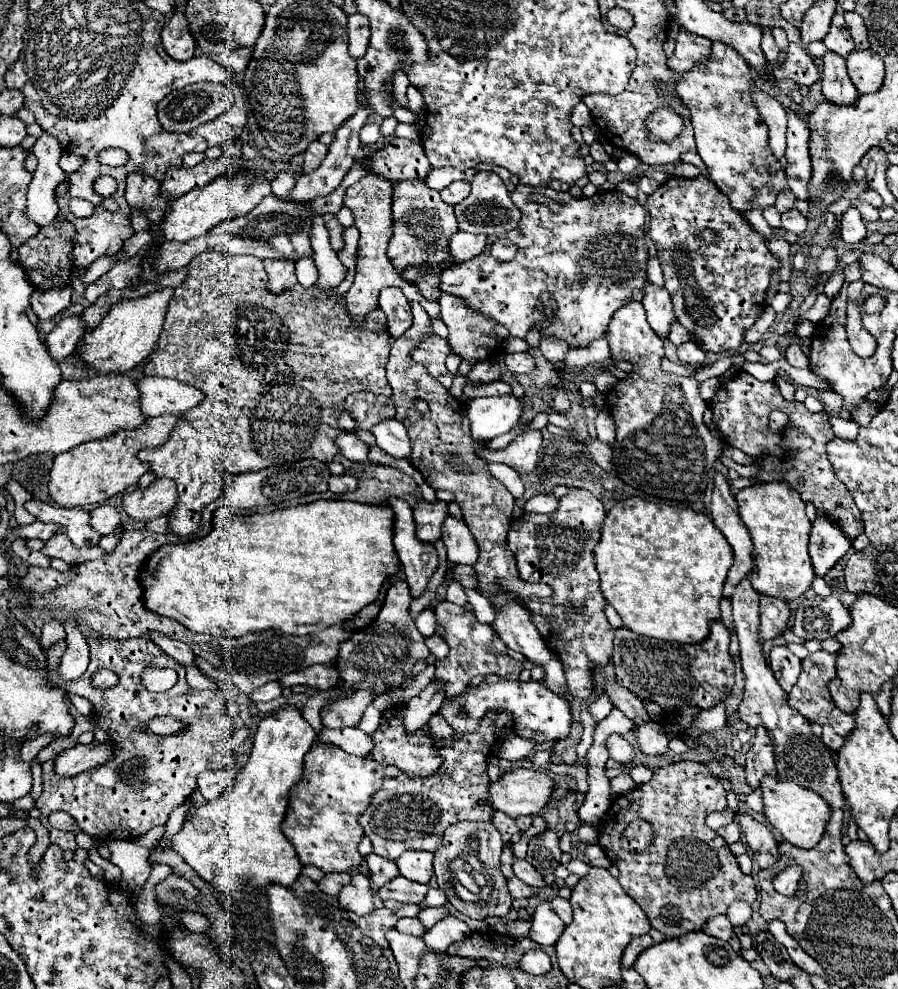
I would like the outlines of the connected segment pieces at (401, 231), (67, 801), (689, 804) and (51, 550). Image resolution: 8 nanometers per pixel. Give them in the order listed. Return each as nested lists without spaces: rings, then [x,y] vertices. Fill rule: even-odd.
[[[420,179],[398,181],[394,183],[394,191],[392,191],[392,223],[394,223],[394,235],[388,245],[388,259],[398,269],[398,273],[404,273],[408,265],[434,263],[436,273],[430,273],[428,277],[420,277],[420,281],[416,281],[416,287],[420,295],[424,295],[426,299],[438,301],[440,273],[456,265],[454,261],[448,261],[448,239],[452,237],[452,233],[458,233],[458,223],[456,223],[452,205],[444,203],[440,193],[430,189]]]
[[[96,635],[86,637],[90,649],[90,663],[82,677],[74,681],[61,681],[58,666],[66,649],[66,639],[50,645],[48,653],[48,680],[51,687],[64,687],[68,693],[86,697],[94,709],[98,725],[108,731],[110,741],[116,743],[114,757],[76,777],[58,777],[54,763],[42,767],[42,797],[36,807],[42,813],[42,825],[50,831],[50,841],[60,849],[70,849],[74,841],[72,831],[54,829],[48,821],[50,813],[64,811],[76,825],[90,837],[102,839],[136,839],[156,825],[166,825],[172,809],[182,805],[196,789],[196,775],[202,771],[216,771],[236,763],[226,741],[234,733],[234,723],[226,711],[226,697],[222,689],[198,691],[186,683],[184,667],[166,655],[150,639],[124,639],[112,641]],[[144,667],[170,667],[178,669],[178,683],[166,693],[150,693],[142,685],[140,673]],[[96,669],[110,669],[118,675],[118,685],[110,689],[96,689],[92,675]],[[152,717],[174,717],[188,723],[180,735],[150,735],[140,731],[138,725]]]
[[[678,761],[654,769],[654,777],[648,783],[636,787],[634,791],[622,797],[616,797],[610,811],[600,821],[600,847],[604,849],[608,859],[620,869],[618,881],[622,889],[642,907],[642,911],[648,915],[650,925],[668,937],[680,937],[682,933],[700,931],[710,917],[726,913],[732,901],[748,901],[752,905],[758,899],[754,879],[740,871],[736,857],[728,849],[728,843],[706,825],[706,817],[710,813],[724,809],[726,809],[724,785],[710,775],[708,767],[696,761]],[[634,819],[644,819],[654,829],[652,845],[644,853],[630,853],[618,849],[618,837]]]
[[[56,533],[54,537],[50,537],[44,547],[42,547],[42,553],[50,559],[62,559],[70,565],[80,565],[88,559],[96,559],[100,557],[104,551],[102,549],[76,549],[72,545],[72,541],[68,541],[66,533]]]

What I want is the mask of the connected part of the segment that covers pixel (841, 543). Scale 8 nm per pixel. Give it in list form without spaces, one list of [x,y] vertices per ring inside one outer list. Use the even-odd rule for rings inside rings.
[[[818,515],[810,529],[810,559],[814,567],[814,575],[824,577],[840,557],[844,557],[850,549],[850,541],[844,533],[824,515]]]

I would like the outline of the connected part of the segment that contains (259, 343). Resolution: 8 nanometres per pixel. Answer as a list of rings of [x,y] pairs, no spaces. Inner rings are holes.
[[[200,253],[200,257],[194,257],[188,265],[188,277],[186,281],[174,289],[174,295],[170,299],[170,305],[168,305],[168,313],[166,313],[166,323],[164,323],[164,329],[160,333],[160,339],[158,339],[158,351],[152,353],[152,361],[146,361],[142,367],[144,367],[144,373],[146,375],[156,375],[156,377],[172,377],[172,379],[178,379],[182,383],[188,383],[196,389],[200,389],[206,397],[204,401],[186,411],[186,419],[182,419],[168,443],[164,443],[162,447],[158,449],[152,449],[152,451],[140,451],[138,457],[146,463],[150,463],[150,469],[152,473],[162,479],[172,479],[178,487],[178,501],[176,501],[176,507],[172,509],[170,513],[170,521],[168,521],[168,531],[174,533],[174,535],[190,535],[194,531],[200,529],[200,513],[202,509],[220,497],[222,493],[222,481],[228,479],[228,477],[236,477],[240,473],[248,473],[248,471],[260,471],[260,469],[266,469],[266,467],[272,467],[272,465],[280,465],[280,461],[300,461],[300,459],[318,459],[318,461],[324,461],[324,463],[330,463],[336,455],[338,455],[338,449],[336,449],[336,437],[340,433],[344,433],[346,429],[342,429],[338,425],[338,415],[342,413],[344,409],[344,401],[350,393],[358,393],[358,391],[370,391],[370,393],[380,393],[380,395],[392,395],[392,387],[388,385],[388,379],[386,379],[386,363],[388,363],[388,355],[390,355],[390,343],[392,343],[392,337],[388,333],[388,327],[386,327],[386,315],[382,309],[376,309],[372,313],[366,315],[364,323],[362,325],[354,325],[352,319],[350,319],[350,313],[346,311],[344,307],[344,299],[336,299],[334,291],[328,291],[328,293],[322,293],[316,285],[310,287],[310,289],[304,289],[302,285],[294,285],[290,291],[286,293],[280,293],[280,295],[272,295],[268,293],[266,289],[266,273],[264,273],[264,265],[258,257],[238,257],[238,255],[228,255],[228,253]]]

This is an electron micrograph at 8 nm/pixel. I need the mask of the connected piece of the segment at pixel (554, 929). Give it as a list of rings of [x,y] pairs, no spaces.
[[[542,901],[534,911],[534,923],[530,929],[530,939],[538,945],[554,945],[564,931],[562,919],[552,911],[548,901]]]

